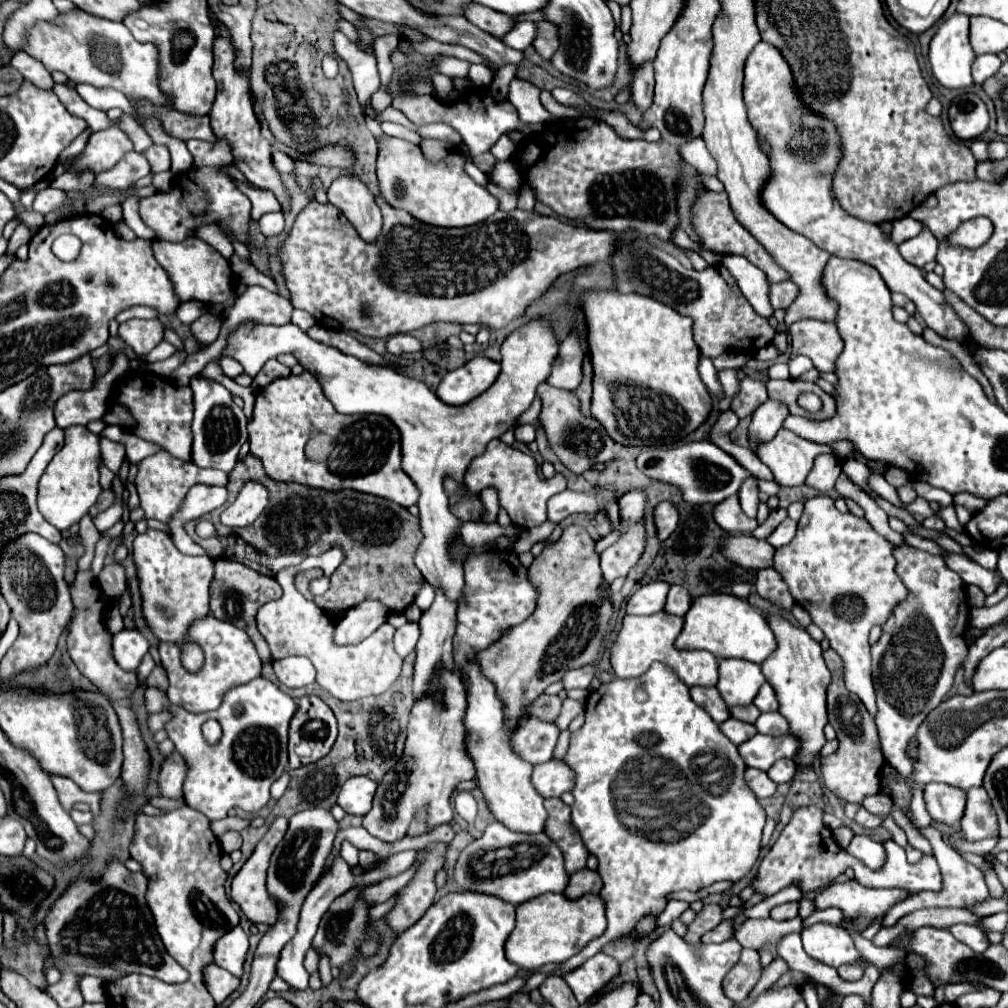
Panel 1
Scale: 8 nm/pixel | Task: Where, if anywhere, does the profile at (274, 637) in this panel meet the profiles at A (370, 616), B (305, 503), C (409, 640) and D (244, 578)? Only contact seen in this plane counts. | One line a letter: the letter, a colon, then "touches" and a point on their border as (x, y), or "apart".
A: touches (356, 643)
B: touches (310, 599)
C: touches (393, 644)
D: touches (256, 613)

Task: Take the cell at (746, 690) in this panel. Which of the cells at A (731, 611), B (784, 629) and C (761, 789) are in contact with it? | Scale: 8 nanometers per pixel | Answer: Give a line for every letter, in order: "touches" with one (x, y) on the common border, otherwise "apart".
A: touches (741, 658)
B: touches (763, 674)
C: apart

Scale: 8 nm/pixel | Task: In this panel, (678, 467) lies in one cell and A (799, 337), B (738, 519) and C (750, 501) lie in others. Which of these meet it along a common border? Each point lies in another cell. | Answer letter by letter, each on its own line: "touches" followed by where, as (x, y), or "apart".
A: apart
B: touches (725, 498)
C: touches (742, 483)

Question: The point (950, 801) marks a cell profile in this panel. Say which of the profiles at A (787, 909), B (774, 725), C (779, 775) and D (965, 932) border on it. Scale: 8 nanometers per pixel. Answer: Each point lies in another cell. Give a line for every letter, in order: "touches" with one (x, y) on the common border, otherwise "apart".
A: apart
B: apart
C: apart
D: apart

